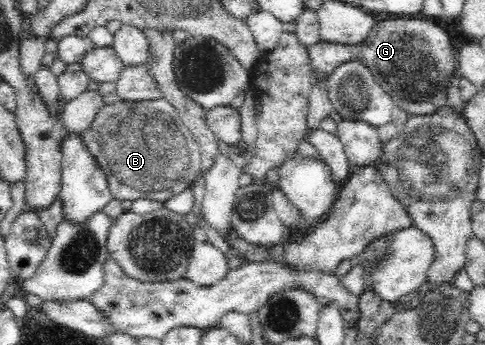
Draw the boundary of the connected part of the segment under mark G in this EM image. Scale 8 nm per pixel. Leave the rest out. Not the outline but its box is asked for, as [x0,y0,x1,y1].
[308,16,455,117]

